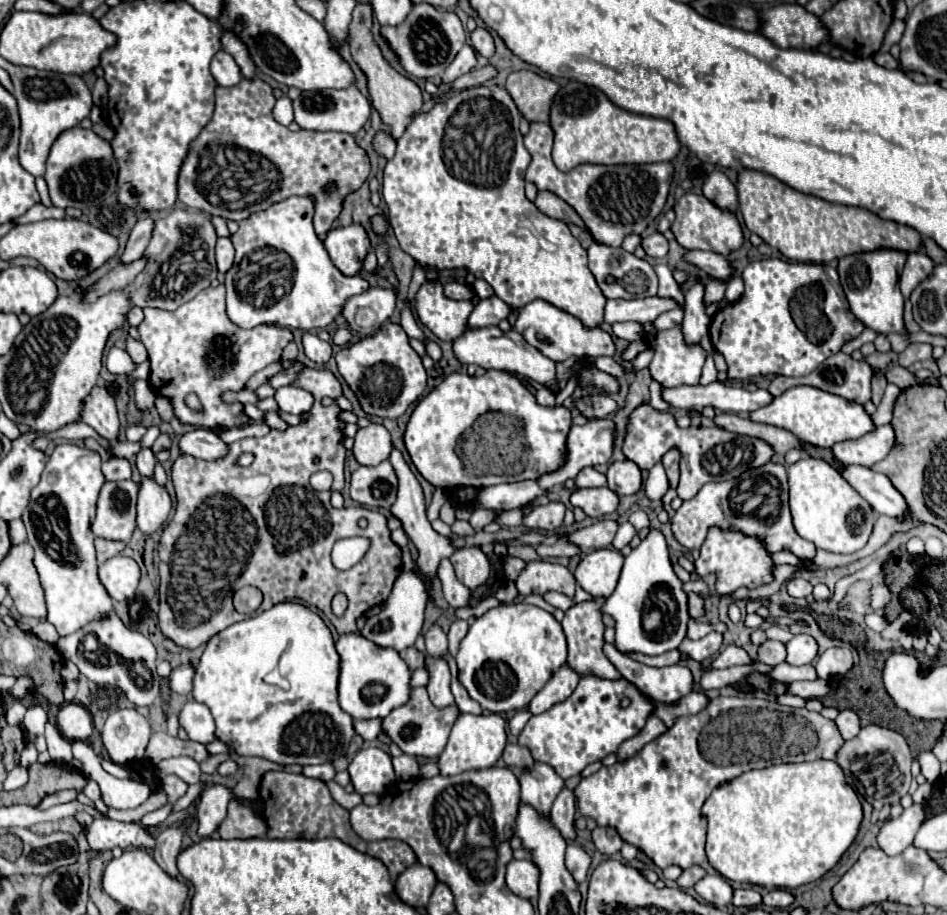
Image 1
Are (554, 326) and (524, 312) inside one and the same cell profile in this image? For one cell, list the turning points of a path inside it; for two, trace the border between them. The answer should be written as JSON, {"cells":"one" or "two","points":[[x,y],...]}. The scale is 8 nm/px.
{"cells":"one","points":[[538,322]]}

